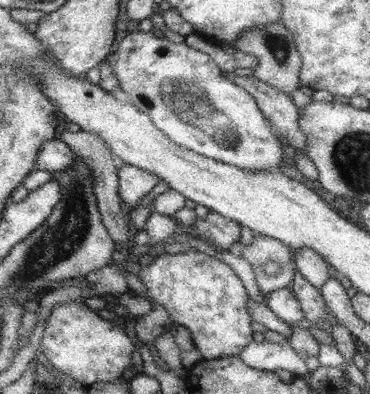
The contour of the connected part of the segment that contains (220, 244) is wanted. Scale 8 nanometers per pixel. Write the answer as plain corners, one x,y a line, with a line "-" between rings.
210,210
205,217
195,221
190,231
212,244
219,251
228,251
229,247
240,239
241,229
241,224

